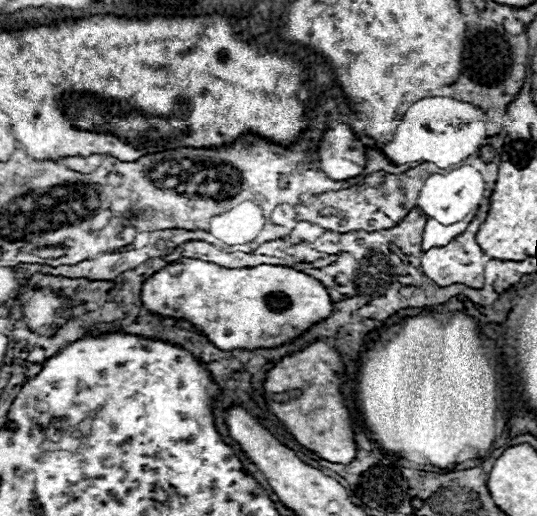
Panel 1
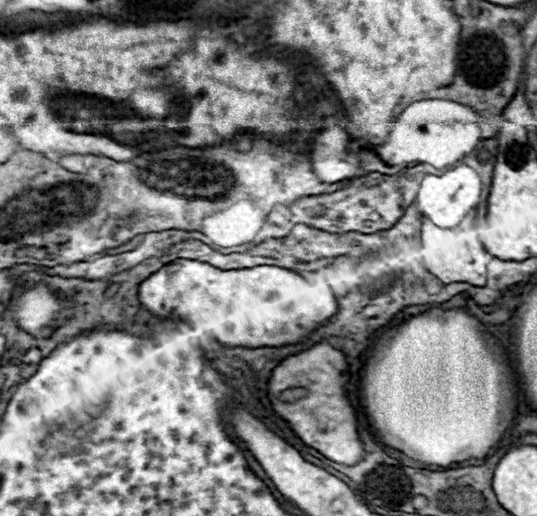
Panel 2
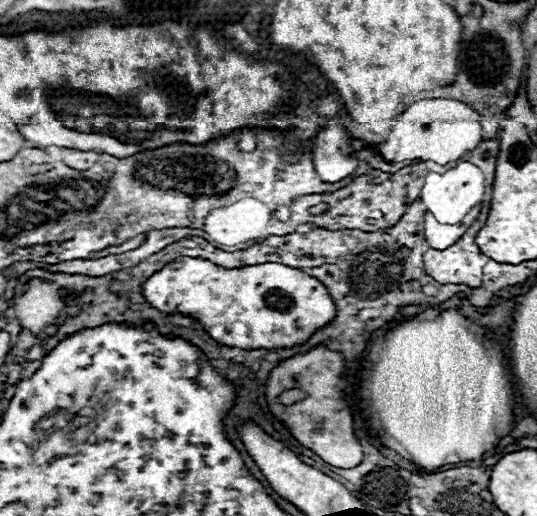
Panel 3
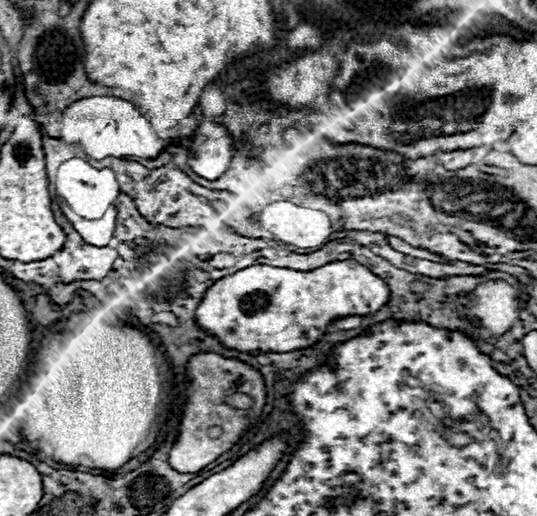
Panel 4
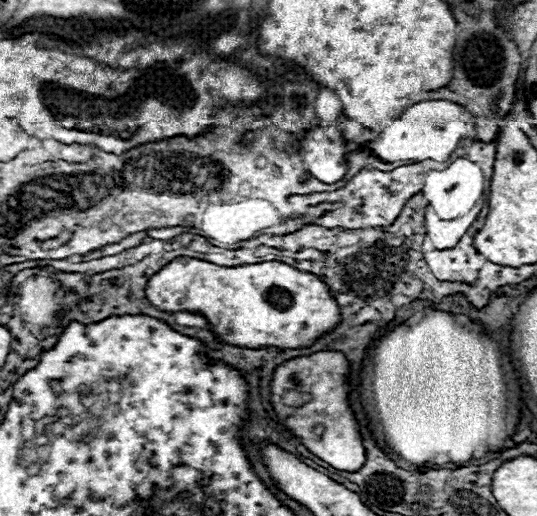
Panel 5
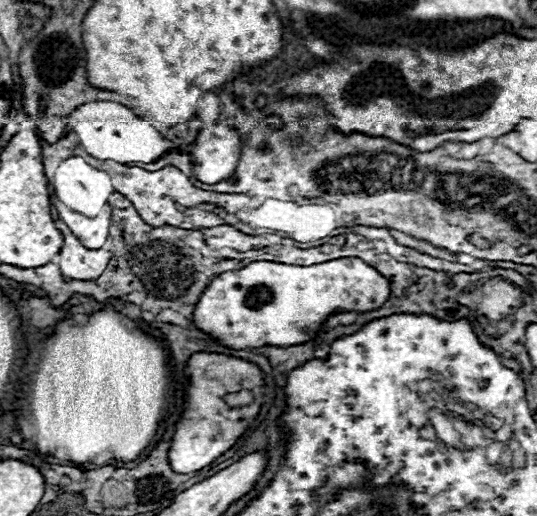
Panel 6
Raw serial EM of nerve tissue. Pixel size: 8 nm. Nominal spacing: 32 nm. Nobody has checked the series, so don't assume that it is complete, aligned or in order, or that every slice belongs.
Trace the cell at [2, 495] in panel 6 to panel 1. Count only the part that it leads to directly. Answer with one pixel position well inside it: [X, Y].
[521, 483]

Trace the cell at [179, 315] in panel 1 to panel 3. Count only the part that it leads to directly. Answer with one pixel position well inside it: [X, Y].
[272, 306]

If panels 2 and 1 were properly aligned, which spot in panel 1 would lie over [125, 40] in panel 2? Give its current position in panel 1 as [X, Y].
[128, 38]

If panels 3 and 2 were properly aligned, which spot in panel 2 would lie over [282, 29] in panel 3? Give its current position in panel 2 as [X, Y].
[279, 31]

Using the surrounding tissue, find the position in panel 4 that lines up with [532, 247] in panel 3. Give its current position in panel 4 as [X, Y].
[7, 244]

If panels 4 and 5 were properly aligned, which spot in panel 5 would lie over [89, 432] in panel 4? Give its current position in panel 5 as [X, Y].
[444, 429]

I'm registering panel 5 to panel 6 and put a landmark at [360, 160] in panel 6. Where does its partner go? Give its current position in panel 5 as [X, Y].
[176, 160]

